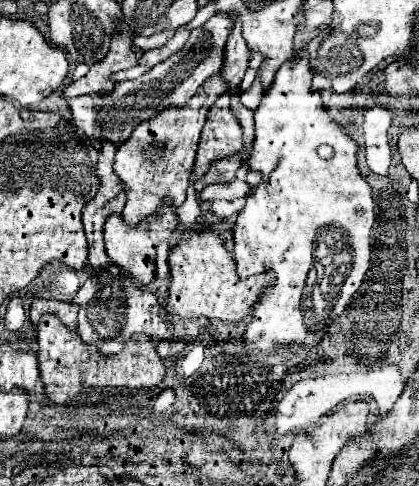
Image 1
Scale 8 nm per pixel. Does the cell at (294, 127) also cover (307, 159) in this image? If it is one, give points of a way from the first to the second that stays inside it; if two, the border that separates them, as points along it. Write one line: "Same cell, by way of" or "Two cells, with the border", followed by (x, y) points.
Same cell, by way of (291, 144)

